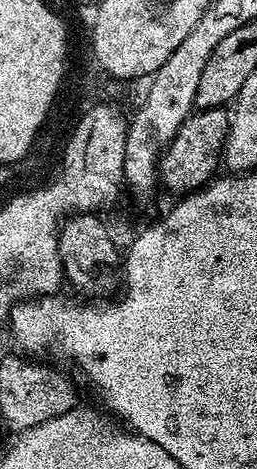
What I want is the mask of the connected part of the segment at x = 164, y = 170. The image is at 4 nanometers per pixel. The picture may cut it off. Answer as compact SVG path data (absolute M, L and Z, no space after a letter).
M219 106L210 110L197 110L190 114L188 120L175 132L175 138L164 152L159 167L160 185L166 186L171 193L177 194L173 196L192 194L202 186L208 186L223 162L230 117L230 111Z

